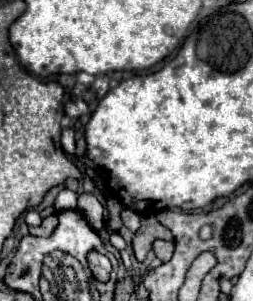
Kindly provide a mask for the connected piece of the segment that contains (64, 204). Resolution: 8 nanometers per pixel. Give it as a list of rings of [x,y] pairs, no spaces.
[[[70,189],[60,191],[56,201],[54,201],[54,209],[56,209],[56,213],[58,211],[72,211],[72,209],[76,209],[76,193],[70,191]]]

